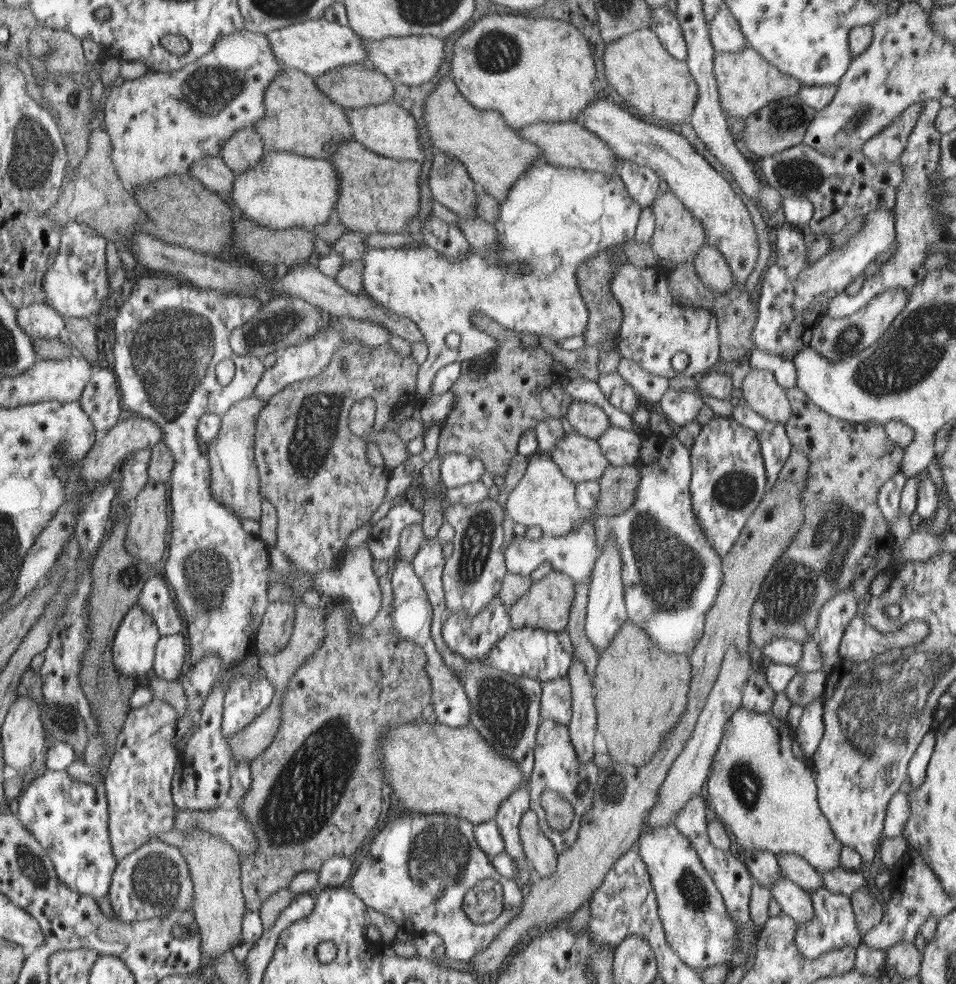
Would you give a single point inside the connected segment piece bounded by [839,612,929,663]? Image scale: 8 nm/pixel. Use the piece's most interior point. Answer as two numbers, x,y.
860,641

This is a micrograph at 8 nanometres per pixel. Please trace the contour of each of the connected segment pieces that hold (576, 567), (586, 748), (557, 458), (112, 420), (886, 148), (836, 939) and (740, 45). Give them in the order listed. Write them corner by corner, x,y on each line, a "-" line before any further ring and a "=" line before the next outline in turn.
586,517
583,520
580,528
568,532
562,536
552,536
549,533
543,533
540,540
530,540
520,535
513,537
508,545
508,550
505,553
507,556
507,567
510,574
528,576
533,570
536,570
543,562
550,562
552,570
560,571
565,575
573,578
574,584
588,583
591,580
595,562
598,559
597,538
595,526
597,522
588,520
=
573,655
570,668
566,671
574,694
574,715
567,726
571,729
572,744
579,756
581,771
583,764
590,764
595,755
594,735
597,730
597,711
595,710
595,695
591,678
585,669
585,664
=
565,434
550,454
550,458
563,471
563,475
580,484
598,480
610,466
603,455
599,441
576,434
=
100,369
92,376
79,398
84,412
91,417
99,435
109,431
120,420
120,394
118,382
112,371
=
922,103
909,106
890,126
864,143
862,151
873,164
899,160
923,108
=
823,886
811,892
813,915
809,921
797,924
795,943
797,949
806,958
818,958
828,951
838,952
844,946
857,946
863,936
858,930
855,914
851,905
851,897
840,892
838,894
826,890
=
725,2
720,3
719,11
709,22
709,28
712,46
720,53
735,53
748,47
742,28

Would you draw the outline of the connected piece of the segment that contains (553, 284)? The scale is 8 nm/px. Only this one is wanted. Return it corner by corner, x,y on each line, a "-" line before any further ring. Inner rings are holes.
540,160
534,161
527,172
519,176
517,182
511,186
511,190
507,192
506,198
501,203
499,202
500,215
494,225
496,226
496,230
500,232
500,248
498,254
492,256
492,260
488,260
488,256
482,256
482,254
478,254
478,252
472,250
472,254
468,256
466,260
462,260
462,262
460,262
460,260
454,260
454,262
452,262
446,260
446,258
440,254
440,251
434,250
434,248
430,248
428,245
418,246
418,248
414,246
410,248
398,248
398,250
396,250
396,248
368,248
364,244
364,238
362,238
361,234
354,231
342,234
342,237
334,244
333,252
339,254
340,258
346,263
354,262
354,260
362,260
364,269
362,269
363,289
361,295
363,297
374,300
378,306
384,306
384,308
386,308
388,312
392,312
392,314
409,318
420,329
423,340
425,340
429,348
427,359
420,366
418,384
420,396
426,398
431,391
432,384
435,382
436,372
439,372
440,368
447,367
447,365
451,363
478,358
482,356
482,354
486,354
486,352
491,352
491,354
494,355
497,348
499,348
499,342
496,338
472,325
470,319
474,314
483,314
493,318
498,324
501,324
508,330
517,332
517,334
528,332
528,334
536,334
538,336
549,336
555,341
577,336
584,337
588,328
588,320
591,319
591,313
588,312
588,306
587,302
584,301
583,292
580,292
579,266
580,264
584,264
584,261
591,259
592,256
599,255
600,252
614,251
614,254
622,254
622,246
635,237
636,224
638,224
638,217
640,216
641,210
641,206
628,192
627,185
623,183
623,179
614,174
601,173
590,169
556,167
549,165
544,160

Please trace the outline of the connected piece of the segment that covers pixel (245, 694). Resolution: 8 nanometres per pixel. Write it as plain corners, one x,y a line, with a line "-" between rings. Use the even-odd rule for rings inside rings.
264,669
259,670
255,681
236,673
225,690
221,725
224,738
232,738
251,724
268,707
274,695
273,684
267,679

